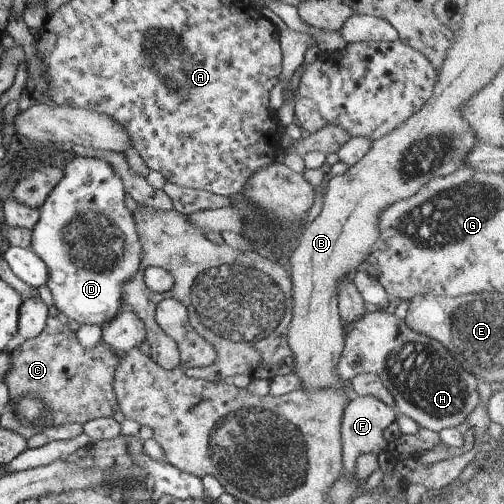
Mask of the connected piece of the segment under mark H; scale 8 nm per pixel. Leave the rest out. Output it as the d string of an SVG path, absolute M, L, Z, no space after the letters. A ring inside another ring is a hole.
M368 308L360 320L343 327L343 332L344 348L334 374L345 382L349 382L360 373L375 374L391 394L395 410L403 415L407 414L419 428L436 433L447 427L458 428L477 406L479 379L470 372L473 364L464 355L455 356L449 353L438 341L413 332L404 324L403 319L397 318L394 314L387 314L383 309Z

